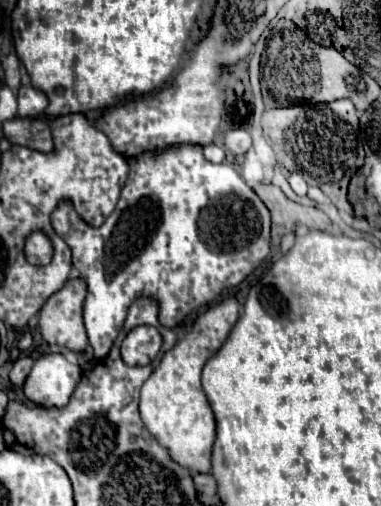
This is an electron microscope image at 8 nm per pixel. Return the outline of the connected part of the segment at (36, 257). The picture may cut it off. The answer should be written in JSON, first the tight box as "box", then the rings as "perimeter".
{"box":[26,233,52,265],"perimeter":[[[32,233],[26,239],[26,259],[32,265],[48,265],[52,259],[52,245],[44,233]]]}

